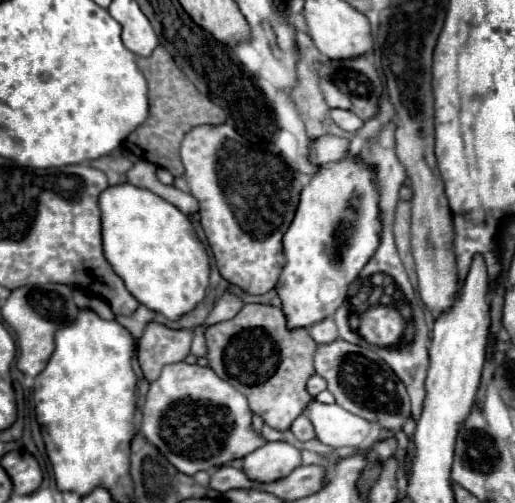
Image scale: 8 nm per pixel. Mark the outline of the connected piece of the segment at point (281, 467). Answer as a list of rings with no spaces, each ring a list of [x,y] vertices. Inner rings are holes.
[[[267,442],[243,458],[243,472],[249,480],[271,484],[289,476],[301,464],[301,452],[287,442]]]

